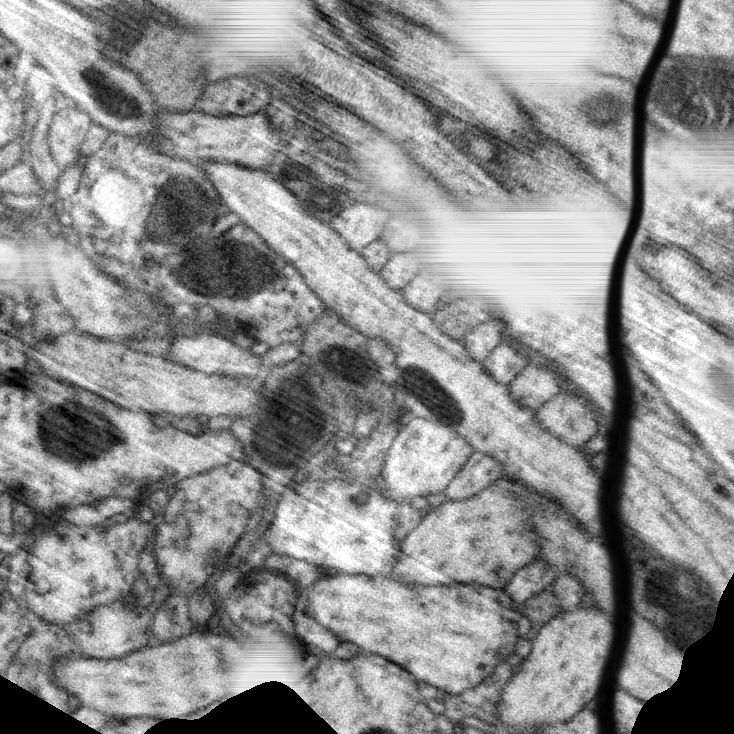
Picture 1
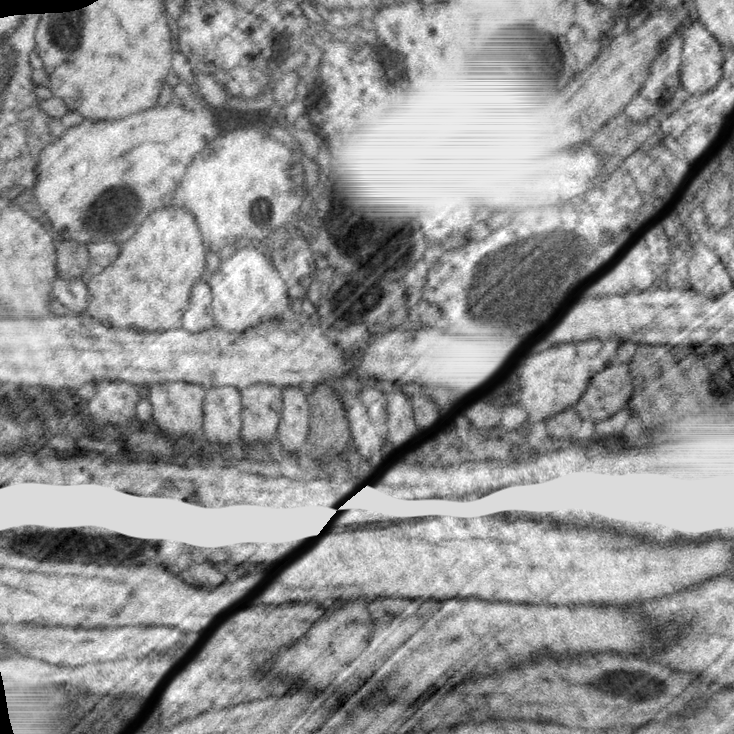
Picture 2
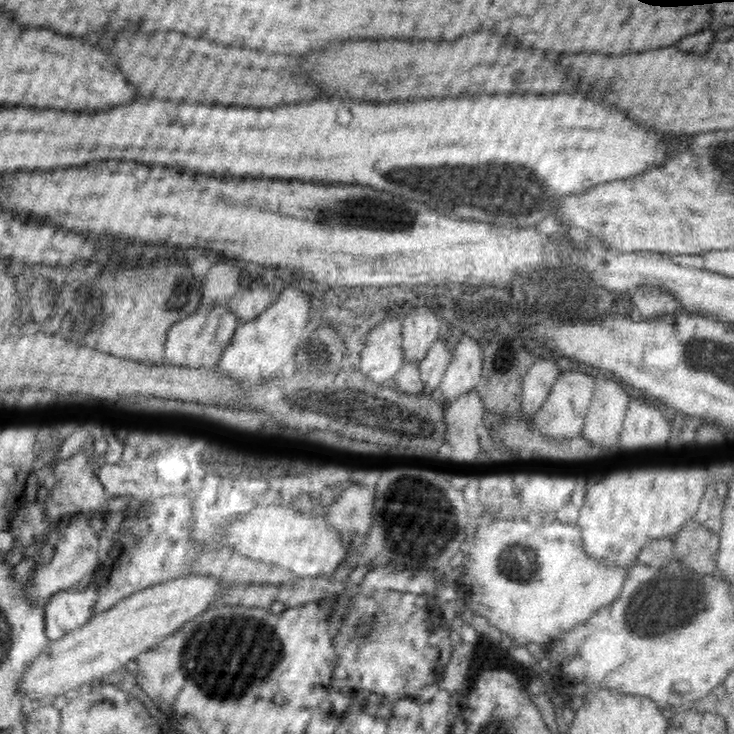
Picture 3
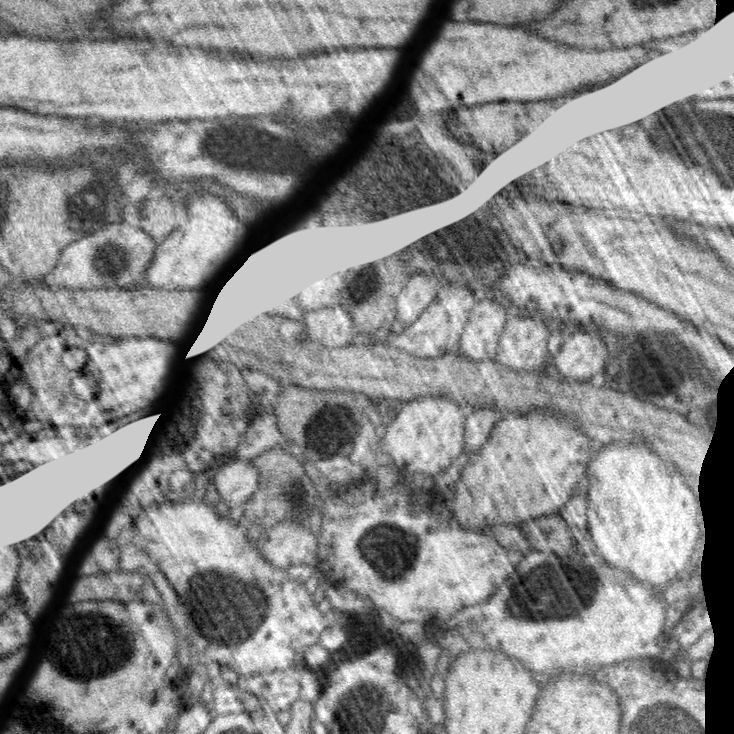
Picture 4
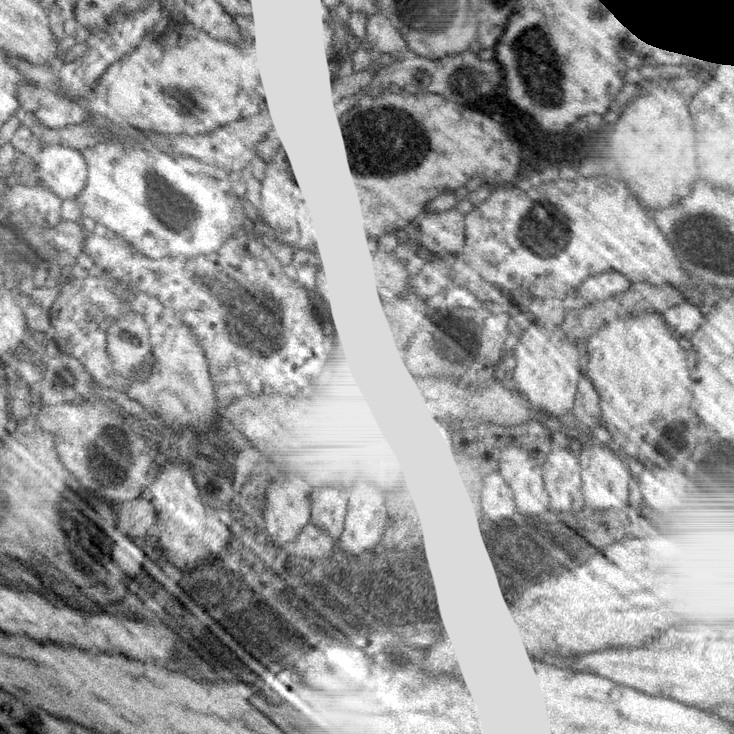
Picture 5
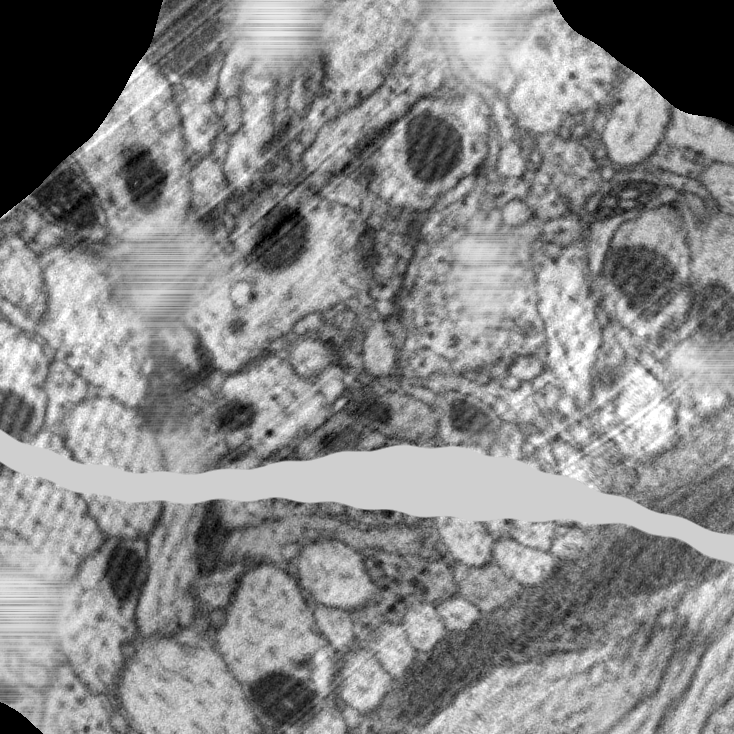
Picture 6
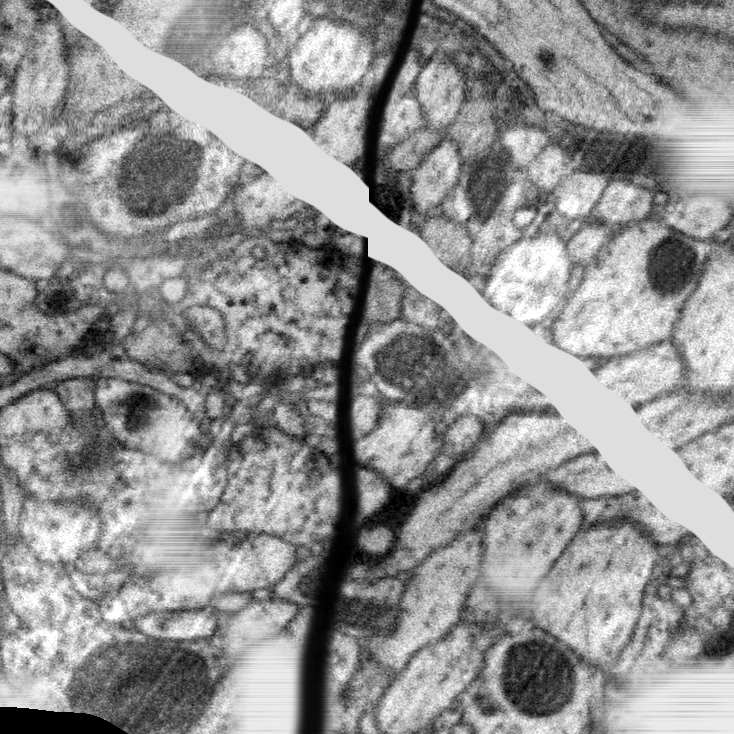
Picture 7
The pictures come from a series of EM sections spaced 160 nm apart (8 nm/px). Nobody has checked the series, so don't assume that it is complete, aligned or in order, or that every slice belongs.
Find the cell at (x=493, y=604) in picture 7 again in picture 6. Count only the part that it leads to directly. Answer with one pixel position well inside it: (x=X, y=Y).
(x=66, y=389)

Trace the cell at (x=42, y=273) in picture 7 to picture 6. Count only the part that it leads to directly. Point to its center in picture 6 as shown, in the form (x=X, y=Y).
(x=643, y=102)

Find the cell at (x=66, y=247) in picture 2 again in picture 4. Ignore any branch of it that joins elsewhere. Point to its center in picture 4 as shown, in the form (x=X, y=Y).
(x=555, y=534)

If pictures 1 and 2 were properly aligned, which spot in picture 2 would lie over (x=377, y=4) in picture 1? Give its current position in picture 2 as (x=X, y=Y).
(x=577, y=587)

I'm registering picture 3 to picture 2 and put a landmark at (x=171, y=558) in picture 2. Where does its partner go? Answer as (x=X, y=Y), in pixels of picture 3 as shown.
(x=668, y=338)

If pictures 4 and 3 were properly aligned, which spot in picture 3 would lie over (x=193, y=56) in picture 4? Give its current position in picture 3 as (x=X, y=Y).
(x=302, y=121)

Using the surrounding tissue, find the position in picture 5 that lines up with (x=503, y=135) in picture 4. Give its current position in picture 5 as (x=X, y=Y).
(x=561, y=636)

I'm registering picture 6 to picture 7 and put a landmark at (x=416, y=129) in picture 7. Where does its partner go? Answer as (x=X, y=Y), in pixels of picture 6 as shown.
(x=526, y=555)

